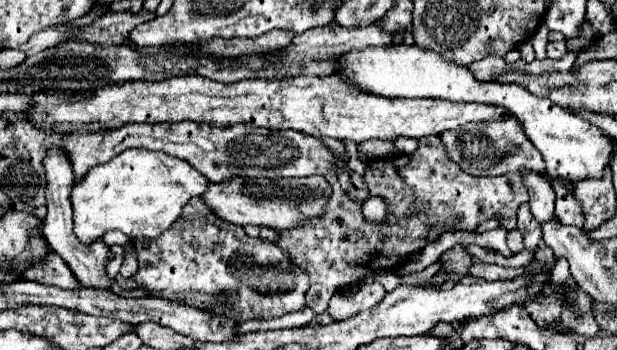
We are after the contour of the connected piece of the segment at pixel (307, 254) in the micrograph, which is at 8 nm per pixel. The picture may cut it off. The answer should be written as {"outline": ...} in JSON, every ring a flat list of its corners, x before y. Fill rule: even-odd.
{"outline":[[439,136,431,138,421,138,419,148,415,154,401,154,401,156,391,156,391,158,379,158,371,162,365,170,365,182,369,186,371,196,381,196,389,204,387,212,387,224,377,226,367,220,363,220,361,214,361,204,349,200,345,192,341,190,337,178,333,174,325,176,333,188,333,196,327,202,325,214,321,218,313,218,311,222,295,228,295,230,283,230,279,232,277,244,289,252,291,260,303,268,309,274,309,292,307,292,307,306,315,312,321,314,327,310,329,298,353,284,361,284,363,278,371,272,381,272,381,268,395,268,397,264,403,264,409,254,425,248,431,240,435,240,439,234,449,232,449,230,473,230,479,226,483,220,493,218,493,214,501,214,501,224,509,230,515,228,517,224,517,208,521,202,527,202,527,188,523,186,521,178,517,172,509,172,503,176,471,176,463,172,455,162,451,162,445,154,443,144,439,142],[347,254,359,254,359,264,351,264,351,258]]}

